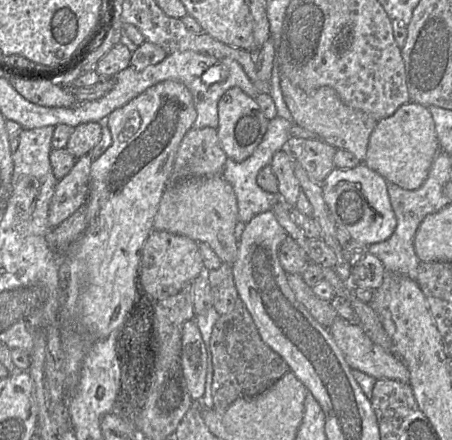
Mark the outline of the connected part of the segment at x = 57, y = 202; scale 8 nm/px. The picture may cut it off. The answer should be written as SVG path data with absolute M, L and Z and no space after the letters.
M83 155L77 158L71 171L62 180L57 182L49 206L48 221L50 228L58 226L86 204L89 195L90 169L92 162L93 160L89 155Z

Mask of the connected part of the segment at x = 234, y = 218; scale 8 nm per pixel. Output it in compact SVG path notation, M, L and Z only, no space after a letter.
M218 175L194 177L170 183L160 200L153 228L154 230L184 235L198 243L205 243L214 250L222 262L233 265L238 255L239 241L234 235L238 221L238 205L234 190L222 175Z

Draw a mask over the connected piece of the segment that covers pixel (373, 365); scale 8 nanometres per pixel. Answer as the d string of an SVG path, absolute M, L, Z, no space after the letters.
M338 316L328 330L352 369L376 379L409 384L410 373L406 365L397 355L375 344L356 322Z

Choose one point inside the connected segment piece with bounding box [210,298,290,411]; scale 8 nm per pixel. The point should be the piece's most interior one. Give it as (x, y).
(244, 366)

